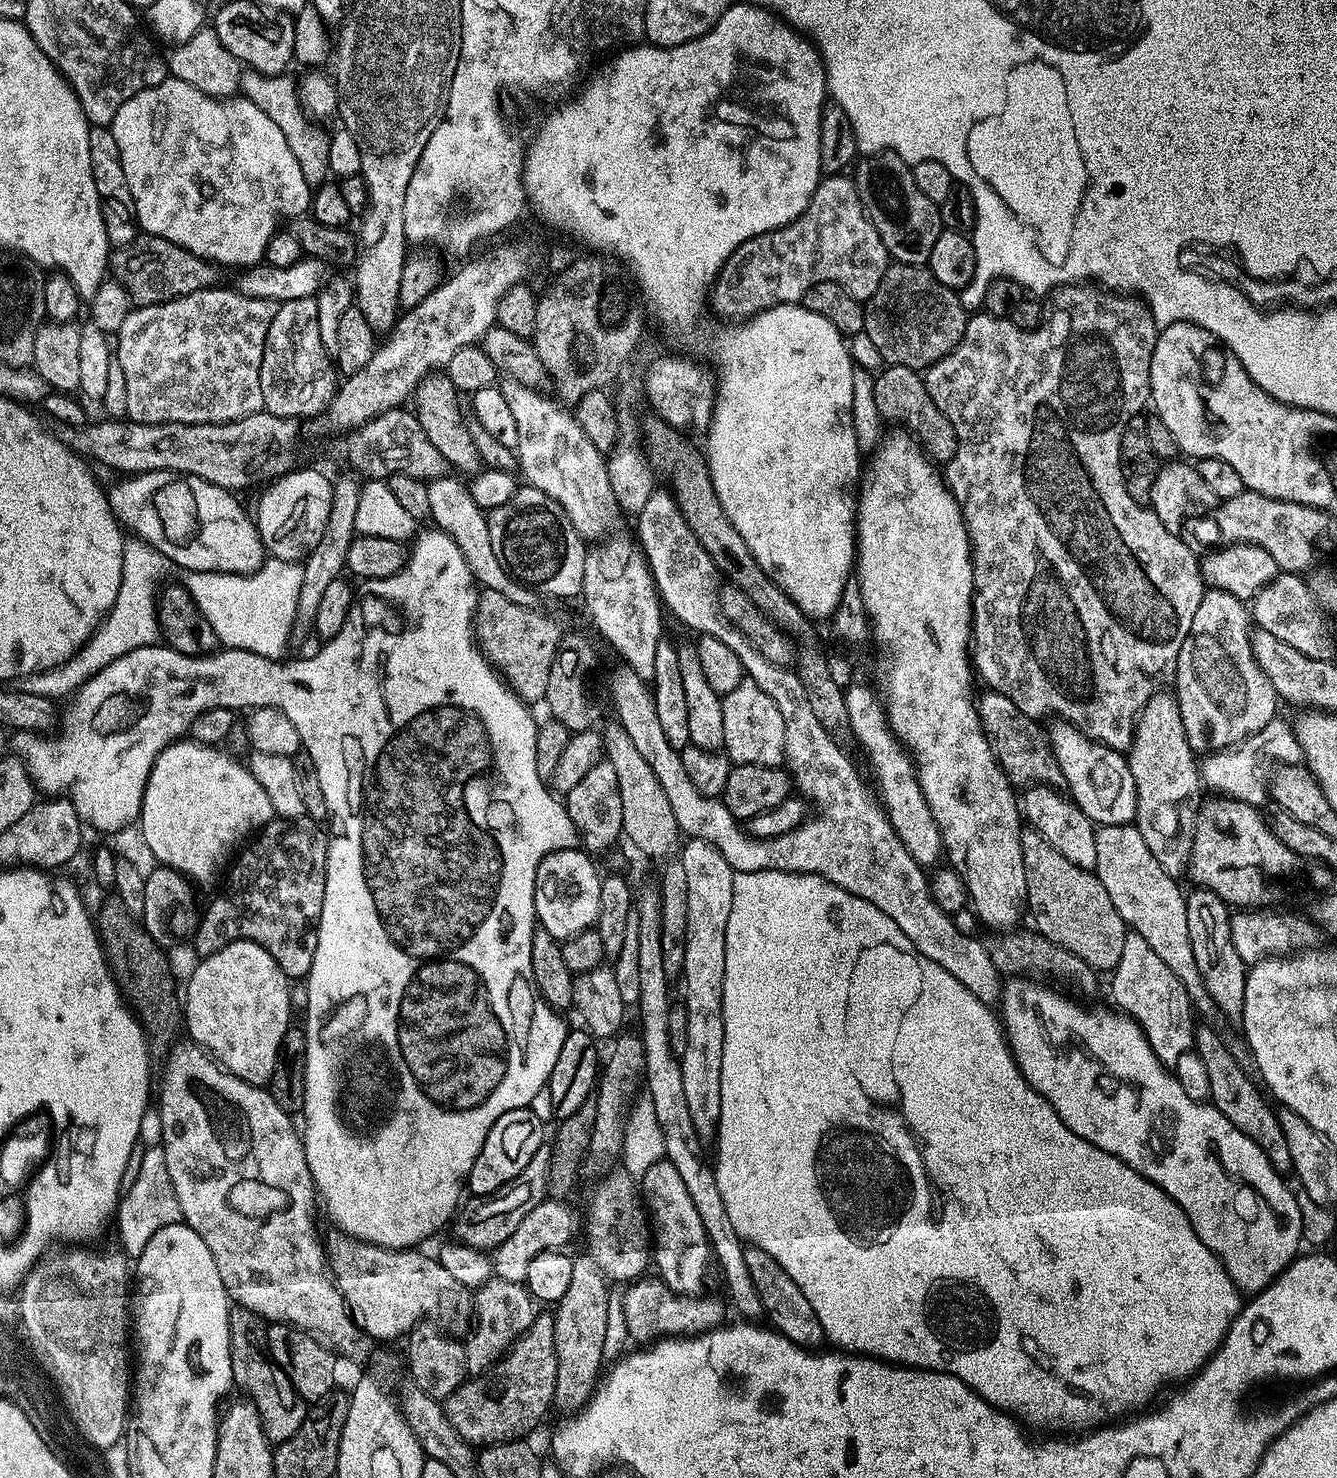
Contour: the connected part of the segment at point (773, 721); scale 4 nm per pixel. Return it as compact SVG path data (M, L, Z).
M745 678L734 690L723 693L722 730L724 747L733 765L757 764L758 766L781 767L784 759L784 723L778 706L752 680Z

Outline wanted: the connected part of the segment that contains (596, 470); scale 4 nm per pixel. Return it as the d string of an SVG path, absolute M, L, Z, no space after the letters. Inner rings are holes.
M501 379L498 387L500 393L506 398L506 406L510 406L510 414L514 414L514 426L518 426L518 442L515 446L515 453L519 460L519 475L521 477L524 475L528 479L525 481L531 487L542 490L550 498L554 498L554 502L558 502L558 506L562 506L562 510L566 510L566 518L570 518L570 522L574 526L574 530L578 530L581 540L592 542L603 537L605 535L604 527L612 523L615 516L618 515L614 490L610 490L608 461L605 453L596 449L594 442L590 442L590 438L586 438L586 434L582 434L582 426L578 426L575 415L569 409L567 412L564 409L567 407L563 403L557 402L555 399L552 401L550 397L543 396L545 394L543 391L527 388L525 384L520 384L517 380Z

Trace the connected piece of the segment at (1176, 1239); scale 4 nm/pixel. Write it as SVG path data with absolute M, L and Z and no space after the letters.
M737 872L737 873L736 873L736 877L735 877L735 878L734 878L734 898L733 898L733 899L732 899L732 909L731 909L731 910L730 910L730 918L729 918L729 919L728 919L728 921L727 921L727 922L726 922L726 934L725 934L725 935L724 935L724 937L725 937L725 938L726 938L726 954L725 954L725 955L724 955L724 1068L723 1068L723 1070L722 1070L722 1071L721 1071L721 1114L720 1114L720 1116L717 1116L717 1117L715 1117L715 1120L714 1120L714 1124L716 1124L716 1162L715 1162L715 1161L714 1161L714 1171L715 1171L715 1180L716 1180L716 1182L717 1182L717 1186L718 1186L718 1190L720 1190L720 1191L721 1191L721 1196L722 1196L722 1202L724 1202L724 1203L725 1203L725 1206L726 1206L726 1213L727 1213L727 1214L729 1214L729 1216L730 1216L730 1221L731 1221L731 1222L733 1222L733 1226L734 1226L734 1230L735 1230L735 1231L736 1231L736 1232L737 1232L737 1234L738 1234L738 1235L739 1235L739 1236L740 1236L740 1239L742 1239L742 1240L743 1240L743 1241L744 1241L744 1242L747 1242L747 1243L748 1243L748 1244L749 1244L749 1245L752 1245L752 1246L755 1246L755 1247L758 1247L758 1248L761 1248L761 1249L762 1249L762 1250L766 1250L766 1254L770 1254L770 1258L774 1258L774 1259L775 1259L775 1260L776 1260L776 1261L777 1261L777 1262L778 1262L778 1266L782 1266L782 1270L783 1270L783 1271L784 1271L784 1272L785 1272L785 1273L786 1273L786 1274L790 1274L790 1278L791 1278L791 1279L792 1279L792 1280L793 1280L793 1282L794 1282L794 1283L796 1283L796 1285L797 1285L797 1286L798 1286L798 1287L800 1287L800 1289L801 1289L801 1290L802 1290L802 1294L806 1294L806 1302L810 1302L810 1306L811 1306L811 1307L812 1307L812 1309L813 1309L813 1310L814 1310L814 1314L815 1314L815 1315L816 1315L816 1317L817 1317L817 1318L818 1318L818 1322L819 1322L819 1323L820 1323L820 1331L821 1331L821 1333L823 1333L823 1335L824 1335L824 1336L825 1336L825 1337L826 1337L826 1336L827 1336L827 1335L828 1335L828 1336L829 1336L829 1338L830 1338L830 1339L832 1339L832 1340L833 1340L833 1342L834 1342L834 1343L836 1343L836 1344L833 1344L833 1345L835 1345L835 1347L836 1347L836 1348L837 1348L837 1349L840 1349L840 1350L843 1350L843 1351L845 1351L845 1352L847 1352L847 1353L849 1353L849 1354L863 1354L863 1355L865 1355L865 1356L871 1356L871 1357L873 1357L873 1358L879 1358L879 1359L881 1359L881 1360L886 1360L886 1361L889 1361L889 1362L891 1362L891 1363L893 1363L893 1364L895 1364L895 1365L897 1365L897 1366L907 1366L907 1367L910 1367L910 1368L926 1368L926 1369L929 1369L929 1370L931 1370L931 1371L934 1371L934 1372L949 1372L949 1374L951 1374L951 1376L957 1376L957 1378L958 1378L958 1379L959 1379L959 1380L960 1380L960 1381L961 1381L961 1382L963 1382L963 1384L967 1384L967 1385L968 1385L968 1387L969 1387L969 1388L973 1388L973 1389L974 1389L974 1391L976 1391L976 1392L977 1392L977 1393L978 1393L978 1395L979 1395L979 1396L980 1396L980 1397L982 1397L982 1398L983 1398L983 1400L984 1400L984 1401L985 1401L985 1402L986 1402L986 1403L987 1403L987 1404L992 1404L992 1405L994 1405L994 1407L996 1407L996 1408L999 1408L999 1409L1000 1409L1000 1411L1002 1411L1002 1412L1007 1412L1007 1413L1009 1413L1009 1414L1011 1414L1011 1415L1013 1415L1013 1416L1015 1416L1015 1417L1017 1417L1017 1418L1019 1418L1019 1419L1020 1419L1020 1420L1021 1420L1021 1421L1023 1421L1023 1423L1024 1423L1024 1424L1025 1424L1025 1425L1028 1425L1028 1424L1045 1424L1045 1426L1046 1426L1046 1427L1048 1427L1048 1428L1080 1428L1080 1429L1076 1429L1076 1430L1092 1430L1092 1429L1095 1429L1095 1428L1096 1428L1096 1427L1097 1427L1097 1426L1100 1426L1100 1425L1103 1425L1103 1424L1104 1424L1104 1423L1105 1423L1105 1422L1108 1422L1108 1421L1111 1421L1111 1420L1112 1420L1112 1419L1113 1419L1113 1418L1120 1418L1120 1417L1123 1417L1123 1416L1124 1416L1124 1415L1125 1415L1125 1414L1128 1414L1128 1413L1131 1413L1131 1412L1128 1412L1128 1411L1130 1411L1130 1410L1131 1410L1131 1408L1132 1408L1132 1407L1134 1407L1134 1406L1135 1406L1135 1404L1144 1404L1144 1403L1146 1403L1146 1402L1147 1402L1147 1400L1148 1400L1148 1399L1150 1399L1150 1398L1151 1398L1151 1396L1152 1396L1152 1395L1154 1395L1154 1394L1155 1394L1155 1392L1156 1392L1156 1391L1158 1391L1158 1390L1159 1390L1159 1388L1160 1388L1160 1387L1162 1387L1162 1386L1163 1386L1163 1384L1164 1384L1164 1383L1166 1383L1166 1382L1167 1382L1167 1380L1172 1380L1172 1379L1176 1379L1176 1380L1180 1380L1180 1381L1179 1381L1179 1382L1184 1382L1184 1381L1187 1381L1187 1380L1188 1380L1188 1379L1189 1379L1189 1378L1191 1378L1191 1377L1193 1377L1193 1376L1195 1376L1195 1375L1196 1375L1196 1373L1197 1373L1197 1372L1199 1372L1199 1371L1200 1371L1200 1369L1201 1369L1201 1368L1203 1368L1203 1367L1204 1367L1204 1363L1206 1363L1206 1362L1207 1362L1207 1360L1208 1360L1208 1358L1209 1358L1209 1356L1211 1356L1211 1355L1212 1355L1212 1353L1213 1353L1213 1352L1215 1352L1215 1350L1216 1350L1216 1347L1218 1347L1218 1346L1219 1346L1219 1344L1220 1344L1220 1343L1221 1343L1221 1342L1222 1342L1222 1341L1223 1341L1223 1340L1224 1340L1224 1335L1225 1335L1225 1334L1227 1334L1227 1332L1228 1332L1228 1327L1229 1327L1229 1326L1231 1326L1231 1325L1232 1325L1232 1320L1233 1320L1233 1318L1234 1318L1234 1317L1235 1317L1235 1316L1236 1316L1236 1313L1237 1313L1237 1312L1239 1312L1239 1311L1240 1311L1240 1309L1241 1309L1241 1307L1242 1307L1242 1296L1241 1296L1241 1293L1240 1293L1240 1292L1239 1292L1239 1291L1238 1291L1238 1289L1237 1289L1237 1286L1236 1286L1236 1284L1235 1284L1235 1282L1233 1282L1233 1280L1232 1280L1232 1279L1230 1279L1230 1277L1228 1277L1228 1272L1227 1272L1227 1270L1226 1270L1226 1269L1224 1269L1224 1263L1223 1263L1223 1262L1221 1262L1221 1261L1220 1261L1220 1260L1217 1260L1217 1259L1216 1259L1216 1257L1215 1257L1215 1256L1213 1256L1213 1255L1211 1255L1211 1254L1210 1254L1210 1253L1209 1253L1209 1250L1208 1250L1208 1247L1206 1247L1206 1246L1205 1246L1205 1245L1204 1245L1204 1243L1203 1243L1203 1242L1201 1242L1201 1241L1200 1241L1200 1239L1199 1239L1199 1238L1198 1238L1198 1234L1197 1234L1197 1233L1196 1233L1196 1232L1194 1232L1194 1231L1192 1231L1192 1223L1190 1223L1190 1221L1189 1221L1189 1220L1188 1220L1188 1219L1187 1219L1187 1218L1186 1218L1186 1217L1185 1217L1185 1216L1184 1216L1184 1212L1183 1212L1183 1210L1182 1210L1182 1209L1181 1209L1181 1208L1179 1208L1179 1207L1178 1207L1178 1206L1177 1206L1177 1204L1175 1204L1175 1203L1174 1203L1174 1202L1173 1202L1173 1200L1170 1200L1170 1199L1168 1199L1168 1196L1167 1196L1167 1195L1166 1195L1166 1194L1165 1194L1165 1192L1162 1192L1162 1191L1160 1191L1160 1188L1159 1188L1159 1187L1158 1187L1158 1185L1157 1185L1157 1184L1150 1184L1150 1183L1148 1183L1148 1179L1147 1179L1147 1178L1145 1178L1145 1176L1143 1176L1143 1175L1142 1175L1142 1174L1138 1174L1138 1173L1137 1173L1137 1172L1135 1172L1135 1171L1134 1171L1134 1169L1132 1169L1132 1167L1130 1167L1130 1166L1129 1166L1129 1165L1128 1165L1128 1164L1123 1164L1123 1163L1122 1163L1122 1161L1121 1161L1121 1160L1119 1160L1119 1159L1118 1159L1118 1157L1116 1157L1116 1156L1115 1156L1115 1155L1114 1155L1114 1154L1110 1154L1110 1153L1109 1153L1109 1152L1107 1152L1107 1151L1106 1151L1106 1150L1102 1150L1102 1149L1101 1149L1101 1148L1099 1148L1099 1147L1098 1147L1098 1146L1094 1146L1094 1145L1093 1145L1093 1144L1091 1144L1091 1143L1090 1143L1090 1142L1086 1142L1086 1138L1082 1138L1082 1137L1081 1137L1081 1136L1079 1136L1079 1135L1078 1135L1078 1134L1074 1134L1074 1130L1070 1130L1070 1129L1069 1129L1069 1128L1068 1128L1068 1127L1067 1127L1067 1126L1066 1126L1066 1122L1062 1122L1062 1118L1058 1118L1058 1114L1057 1114L1057 1113L1056 1113L1056 1111L1055 1111L1055 1110L1054 1110L1054 1106L1050 1106L1050 1102L1046 1102L1046 1098L1042 1098L1042 1094L1038 1094L1038 1093L1037 1093L1037 1092L1035 1092L1035 1091L1034 1091L1034 1089L1033 1089L1033 1088L1032 1088L1032 1087L1031 1087L1031 1086L1030 1086L1030 1082L1026 1082L1026 1078L1025 1078L1025 1077L1024 1077L1024 1075L1022 1075L1022 1074L1021 1074L1021 1073L1020 1073L1020 1068L1019 1068L1019 1066L1018 1066L1018 1065L1017 1065L1017 1064L1016 1064L1016 1058L1015 1058L1015 1056L1013 1056L1013 1054L1012 1054L1012 1050L1011 1050L1011 1048L1009 1048L1009 1047L1008 1047L1008 1041L1007 1041L1007 1039L1006 1039L1006 1037L1005 1037L1005 1035L1004 1035L1004 1033L1003 1033L1003 1031L1002 1031L1002 1028L1001 1028L1001 1025L1000 1025L1000 1024L999 1024L999 1023L998 1023L998 1016L997 1016L997 1013L996 1013L996 1012L995 1012L995 1011L993 1011L993 1009L992 1009L992 1008L991 1008L991 1007L989 1007L989 1005L987 1005L987 1004L983 1004L983 1002L981 1002L981 1000L978 1000L978 999L976 999L976 998L974 998L974 994L970 994L970 990L966 990L966 986L962 986L962 982L958 982L958 978L954 978L954 974L950 974L950 970L946 970L946 969L945 969L945 968L943 968L943 967L942 967L942 966L940 966L940 965L939 965L939 964L938 964L938 962L934 962L934 961L933 961L933 960L931 960L931 959L930 959L930 958L926 958L926 954L922 954L922 953L921 953L921 952L920 952L920 951L918 951L918 949L917 949L917 948L916 948L916 947L915 947L915 946L914 946L914 942L912 942L912 941L911 941L911 940L910 940L910 938L906 938L906 934L904 934L904 933L903 933L903 932L902 932L902 930L901 930L901 929L900 929L900 927L898 927L898 925L897 925L897 924L895 924L895 923L894 923L894 922L893 922L893 921L892 921L892 919L891 919L891 918L889 918L889 916L887 916L887 914L885 914L885 912L883 912L883 911L882 911L882 910L878 910L878 906L874 906L874 905L873 905L873 904L872 904L872 903L871 903L871 902L869 902L869 900L863 900L863 898L861 898L861 897L860 897L860 896L855 896L855 895L854 895L854 894L850 894L850 893L849 893L849 892L847 892L847 891L846 891L846 890L842 890L842 889L841 889L841 888L839 888L839 887L838 887L838 886L837 886L837 884L831 884L831 882L830 882L830 881L828 881L828 880L825 880L825 879L824 879L824 877L822 877L822 876L818 876L818 875L815 875L815 874L813 874L813 873L811 873L811 872Z

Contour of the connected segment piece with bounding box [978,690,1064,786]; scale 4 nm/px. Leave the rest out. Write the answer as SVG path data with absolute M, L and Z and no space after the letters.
M988 690L984 697L979 697L978 711L980 723L990 733L992 753L996 756L996 762L1003 768L1009 780L1016 786L1031 786L1034 784L1046 784L1060 786L1064 784L1064 775L1058 766L1056 756L1052 753L1049 737L1039 728L1033 717L1022 714L1010 698L995 690Z

